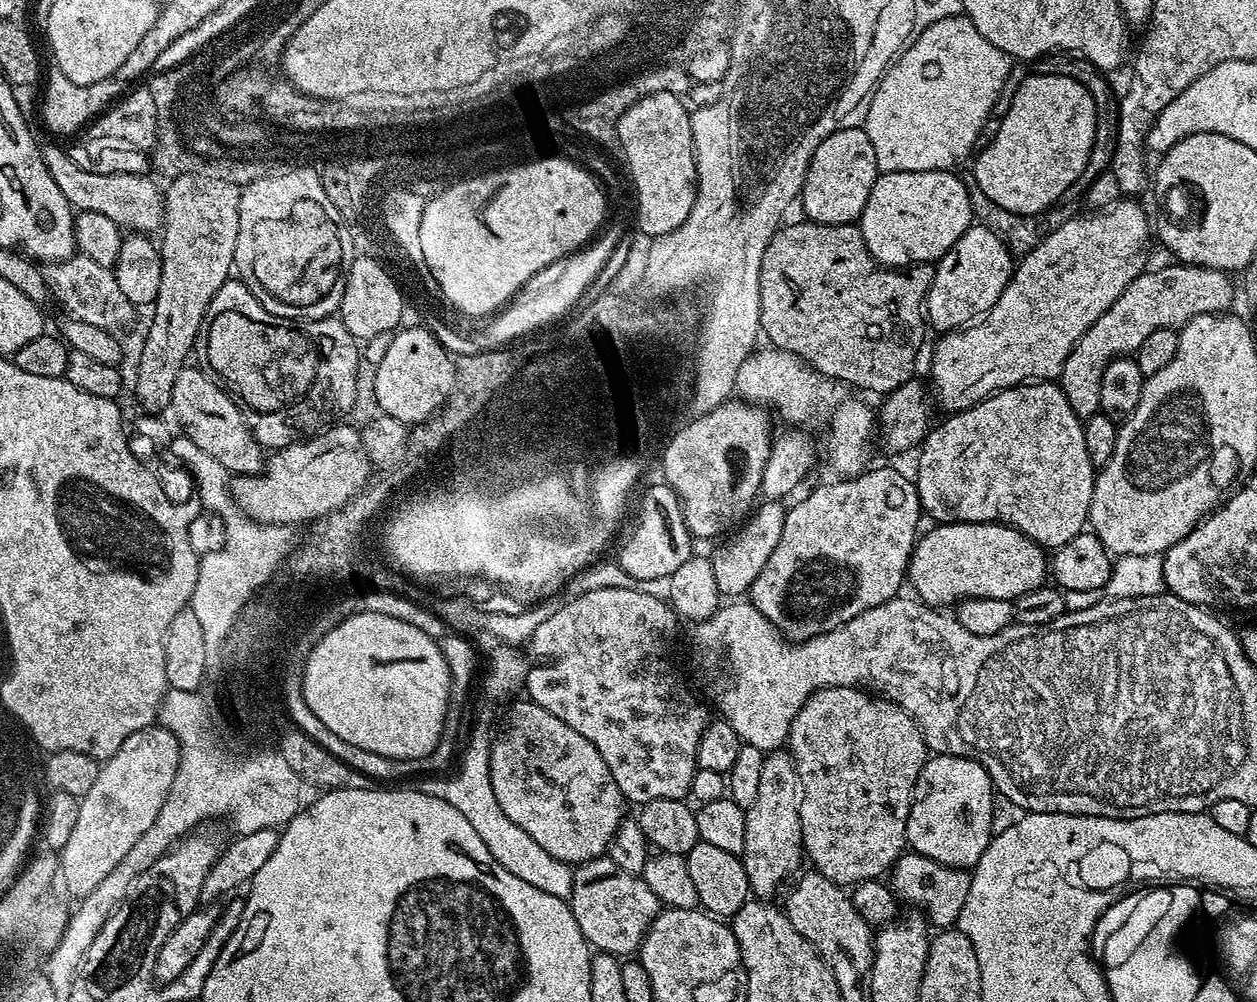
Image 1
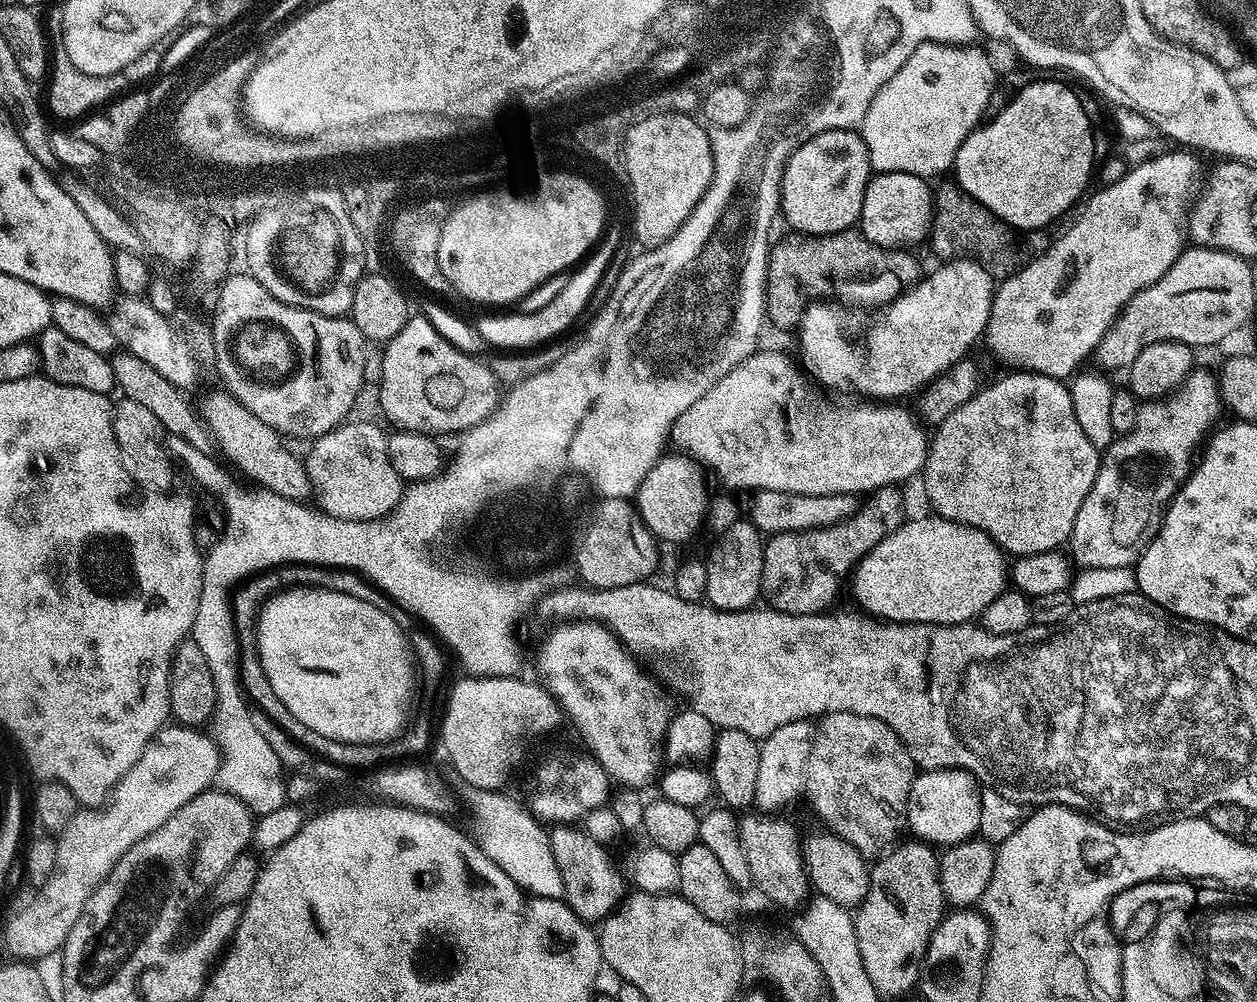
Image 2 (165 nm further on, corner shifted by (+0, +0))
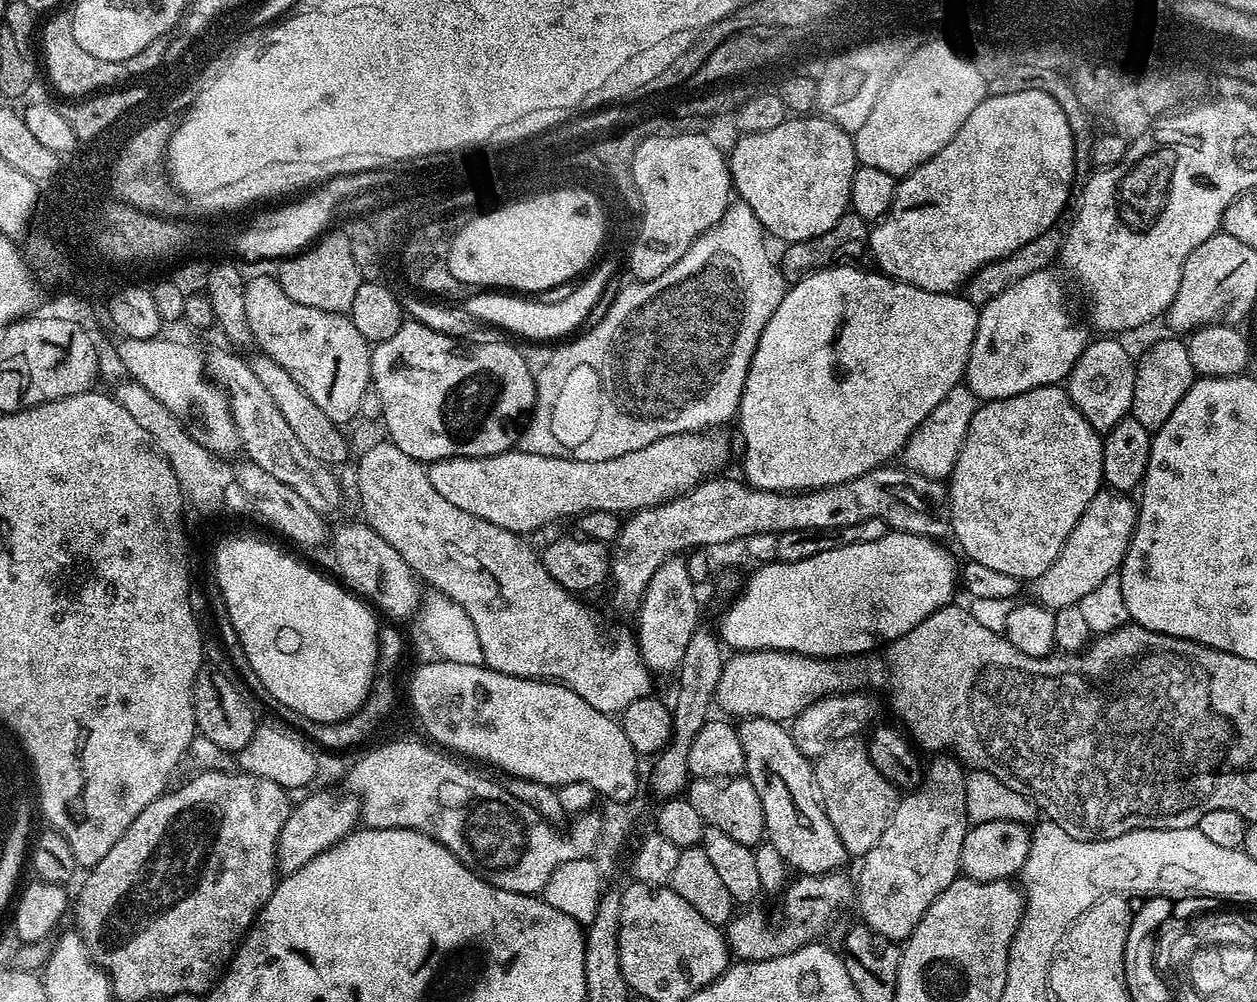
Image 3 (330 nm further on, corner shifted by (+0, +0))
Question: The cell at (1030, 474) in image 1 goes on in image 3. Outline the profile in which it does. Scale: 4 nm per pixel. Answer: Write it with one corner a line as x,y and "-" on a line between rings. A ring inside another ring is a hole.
1051,384
1030,390
1026,394
1018,394
1014,398
1002,398
1001,400
989,400
981,403
976,409
974,418
970,422
970,430
962,442
962,450
958,454
958,462
952,467
952,474
947,481
948,490
948,510
950,513
950,532
960,543
960,548
965,552
965,557
974,562
982,562
982,566
988,567
989,570
998,570
1002,574
1010,574
1015,580
1021,582
1035,582
1040,579
1046,570
1050,570
1054,558
1058,558
1058,550
1070,538
1070,530
1082,518
1082,510
1090,506
1097,492
1101,491
1104,484
1104,471
1102,470
1102,454
1104,453
1104,441
1101,433
1095,432
1082,418
1078,406
1068,396
1063,387

